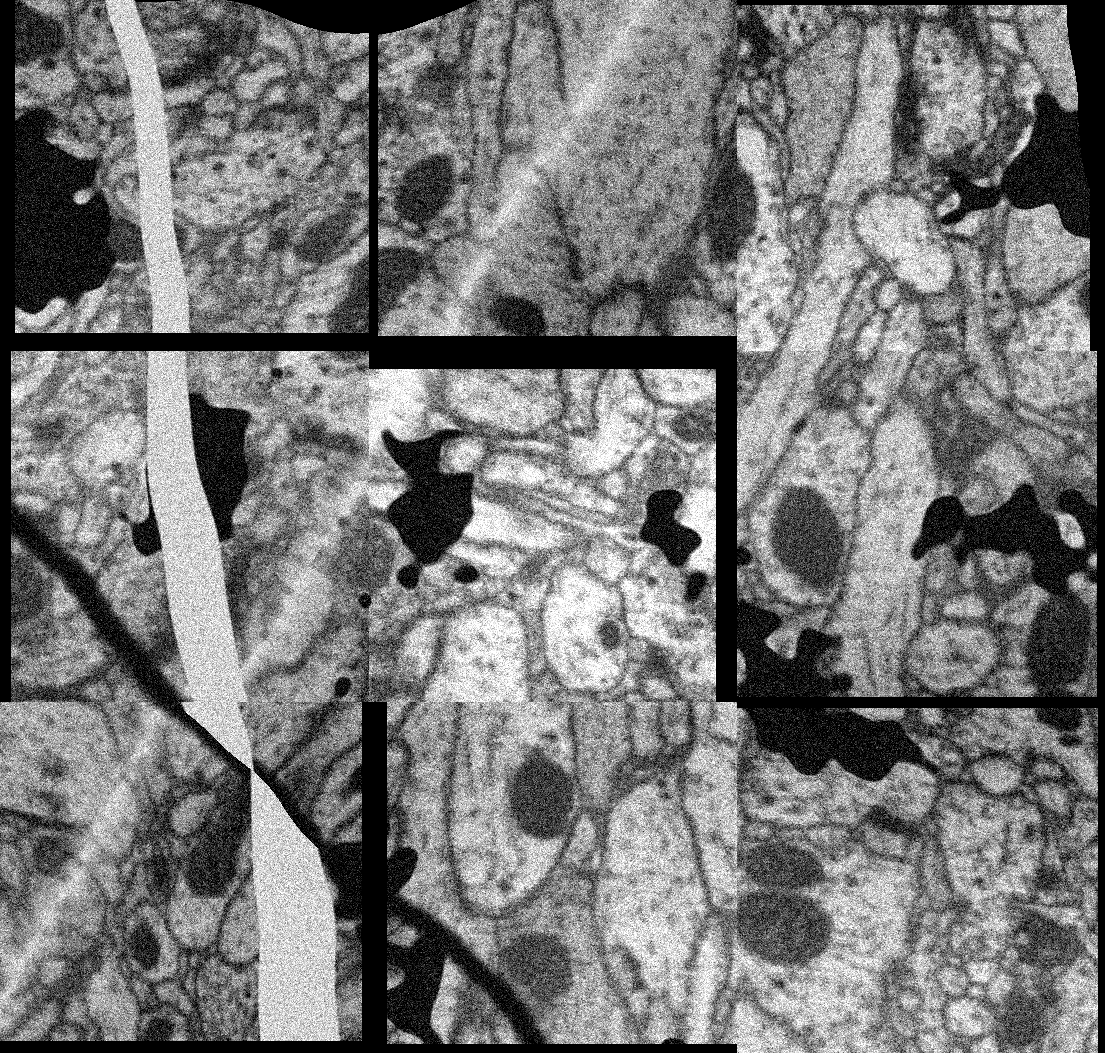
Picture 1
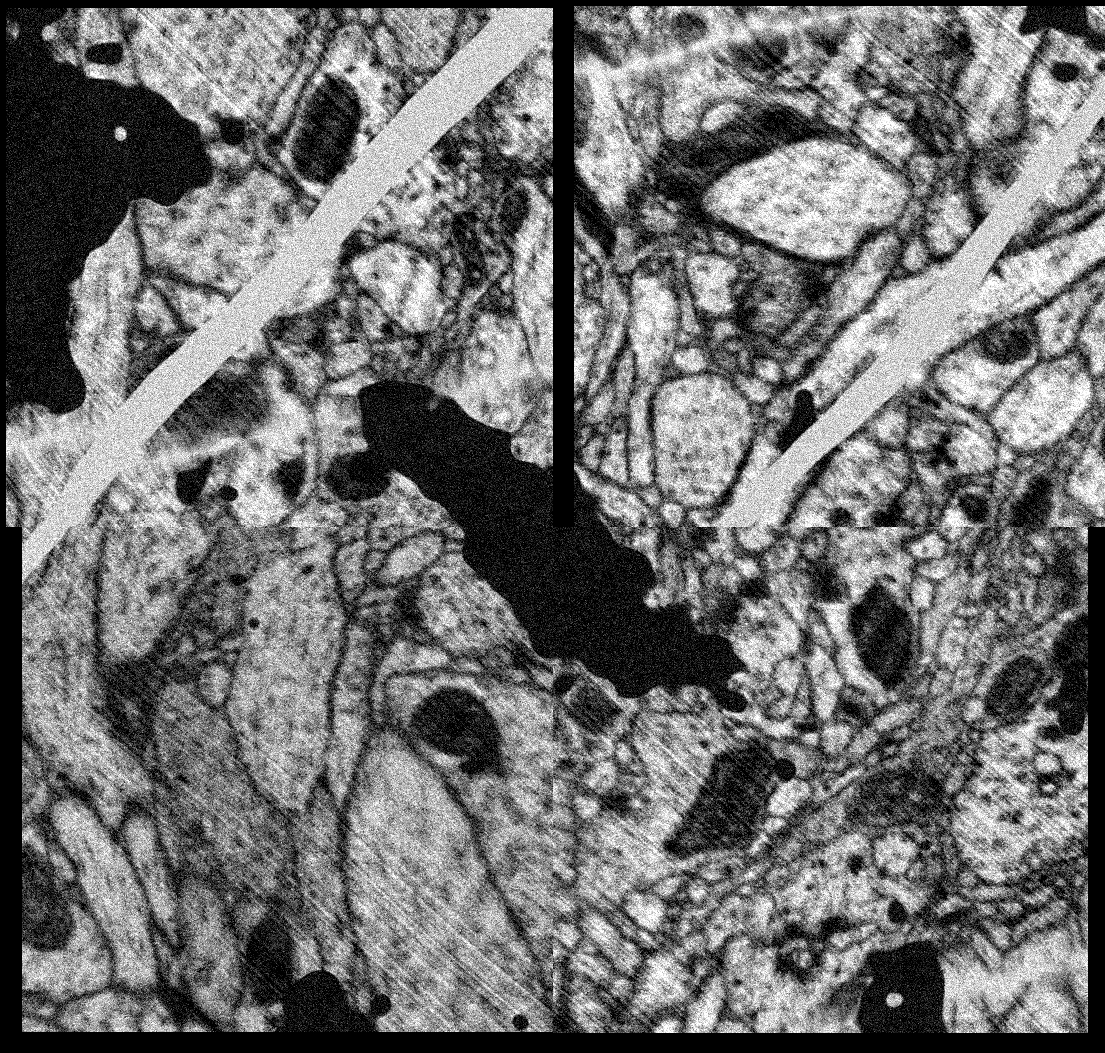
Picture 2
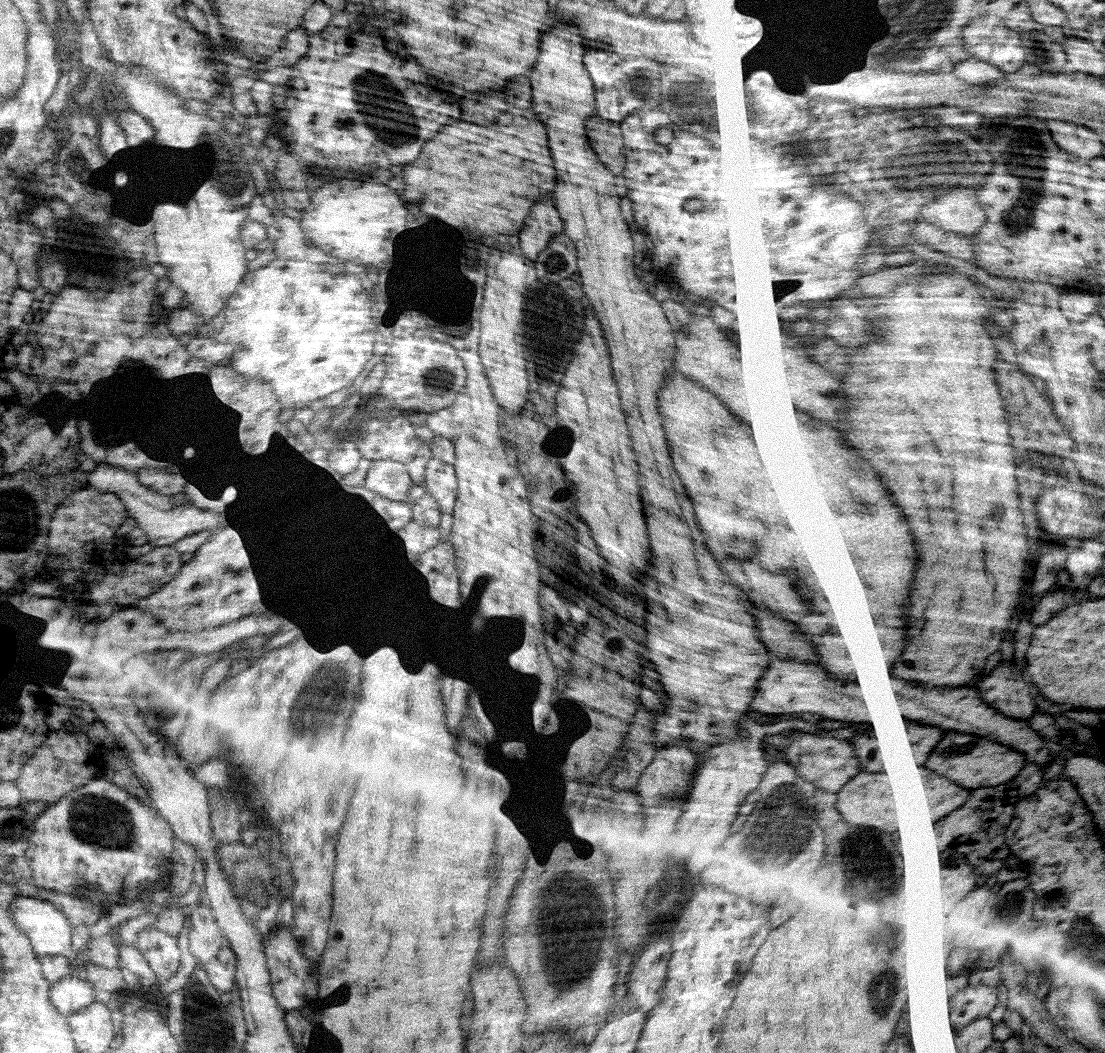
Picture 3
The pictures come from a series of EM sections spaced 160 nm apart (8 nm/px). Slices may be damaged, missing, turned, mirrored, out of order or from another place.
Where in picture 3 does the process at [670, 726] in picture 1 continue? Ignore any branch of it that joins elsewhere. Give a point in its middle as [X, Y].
[440, 479]

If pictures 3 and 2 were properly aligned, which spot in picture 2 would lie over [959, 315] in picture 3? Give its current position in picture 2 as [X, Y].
[928, 924]

